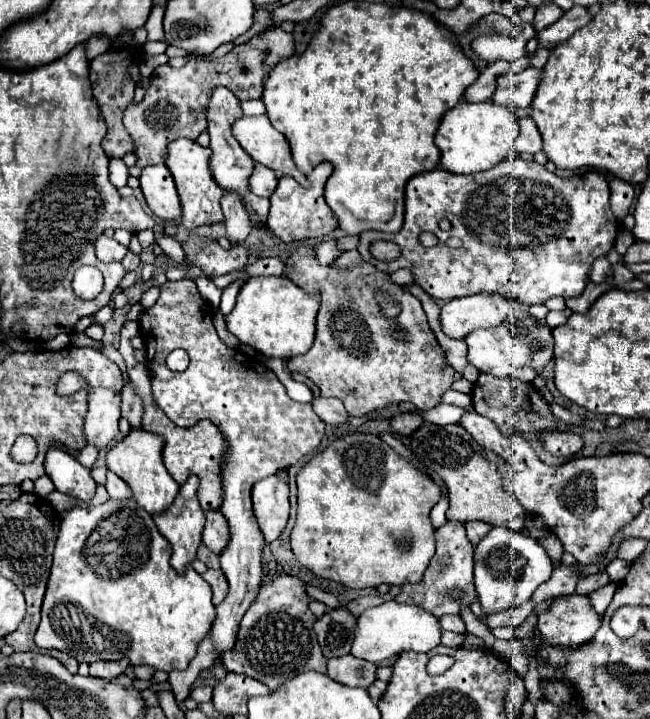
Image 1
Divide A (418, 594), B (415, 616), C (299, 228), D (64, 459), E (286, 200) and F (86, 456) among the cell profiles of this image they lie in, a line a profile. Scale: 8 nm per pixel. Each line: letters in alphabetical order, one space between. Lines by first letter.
A
B
C E
D
F

